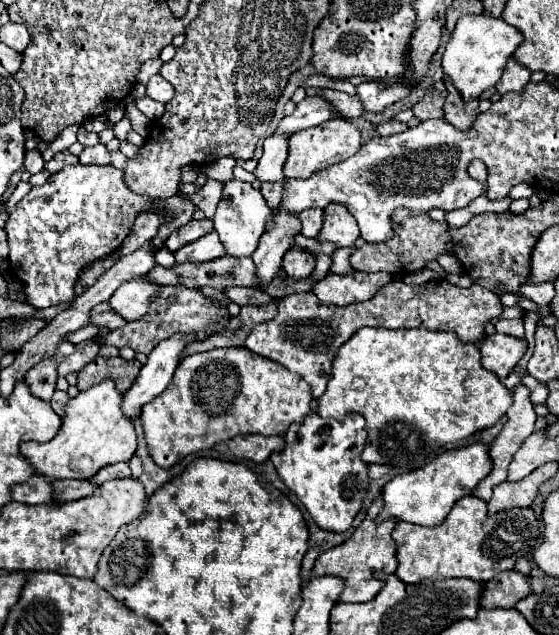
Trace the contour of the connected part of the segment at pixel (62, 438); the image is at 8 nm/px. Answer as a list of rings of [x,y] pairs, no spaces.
[[[104,380],[100,386],[94,386],[86,392],[80,392],[76,398],[72,398],[66,404],[66,416],[62,418],[62,426],[58,434],[46,442],[22,442],[20,454],[34,466],[34,472],[46,480],[64,480],[64,478],[92,478],[102,466],[116,464],[116,462],[128,462],[136,452],[136,432],[132,420],[126,420],[122,416],[122,394],[114,388],[112,380]]]

